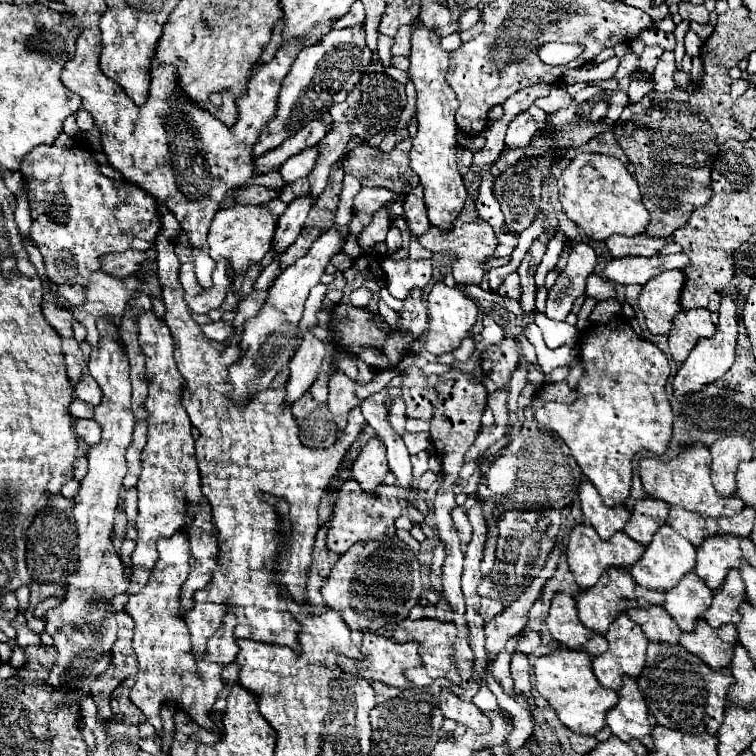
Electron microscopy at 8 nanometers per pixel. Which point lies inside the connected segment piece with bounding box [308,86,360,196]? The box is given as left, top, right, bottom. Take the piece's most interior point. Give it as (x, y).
(332, 146)

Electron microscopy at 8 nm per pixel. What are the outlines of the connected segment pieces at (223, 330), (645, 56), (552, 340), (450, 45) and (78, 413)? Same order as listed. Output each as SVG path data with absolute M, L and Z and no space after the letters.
M218 320L218 322L210 322L210 324L204 324L202 326L202 332L210 338L210 340L218 340L218 342L226 342L230 336L234 336L234 326L232 322L224 322L224 320Z
M646 46L646 50L640 56L640 70L644 70L648 76L652 76L663 52L660 46Z
M534 312L534 320L536 324L540 326L542 334L544 334L544 342L548 348L558 348L558 346L574 346L576 344L576 338L578 338L578 330L566 322L556 322L556 320L550 320L548 316L540 314L540 312Z
M453 33L444 37L441 37L440 45L442 49L447 52L454 51L462 45L462 40L459 33Z
M74 398L72 404L70 404L70 414L74 418L92 418L94 416L94 408L90 404L86 404L84 400Z

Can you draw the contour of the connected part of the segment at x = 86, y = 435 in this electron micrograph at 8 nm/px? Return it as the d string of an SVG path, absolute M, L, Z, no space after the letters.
M74 420L74 430L90 446L100 440L100 426L96 420Z

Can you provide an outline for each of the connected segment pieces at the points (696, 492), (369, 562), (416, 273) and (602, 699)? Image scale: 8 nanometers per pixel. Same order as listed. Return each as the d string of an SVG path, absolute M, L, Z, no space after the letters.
M700 442L690 444L690 448L684 448L670 462L658 462L654 458L642 458L638 462L638 472L640 472L640 478L642 478L644 492L648 496L660 498L668 504L682 506L690 512L702 512L702 514L712 516L712 518L734 516L744 508L744 502L736 494L722 496L722 494L716 492L716 488L712 486L712 480L710 480L710 460L712 458L710 458L708 446L704 446Z
M366 540L358 542L336 560L332 566L330 574L324 578L322 586L322 596L330 608L338 608L342 612L342 618L346 620L350 630L382 630L388 628L390 624L402 622L408 618L408 612L412 610L414 604L418 604L422 596L422 580L420 580L420 562L412 550L398 548L396 544L390 542L380 542L380 540Z
M382 258L380 266L386 276L388 292L398 300L406 300L406 296L414 288L424 288L432 278L432 262L430 260Z
M558 648L552 654L536 658L534 680L536 680L536 690L556 710L560 722L578 734L594 736L594 732L598 732L606 724L604 714L610 708L614 708L614 704L618 704L618 694L612 688L604 688L596 680L594 672L592 672L590 656L580 650Z

